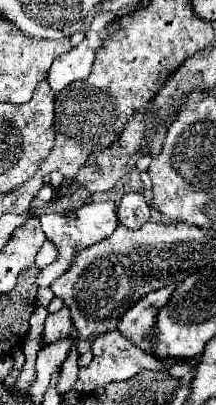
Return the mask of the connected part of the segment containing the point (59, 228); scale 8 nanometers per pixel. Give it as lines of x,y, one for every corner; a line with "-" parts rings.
102,201
102,203
86,203
78,211
74,211
74,215
62,215
60,211
42,213
40,223
42,223
46,237
50,241
54,241
58,251
60,251
58,259
52,265
48,265
46,269
42,269
40,275
38,275
38,285
48,287
58,275
62,275
68,269
70,259
72,259
76,249
82,249
82,247
88,247
92,243
106,239
118,227
118,215
116,215
116,205
112,201

